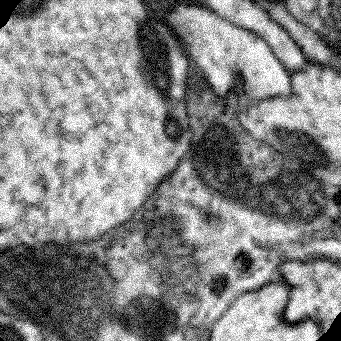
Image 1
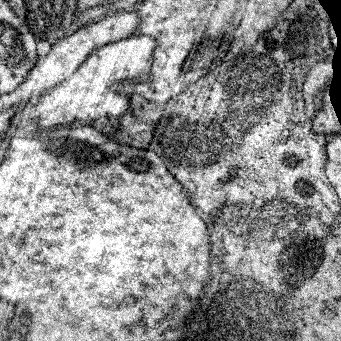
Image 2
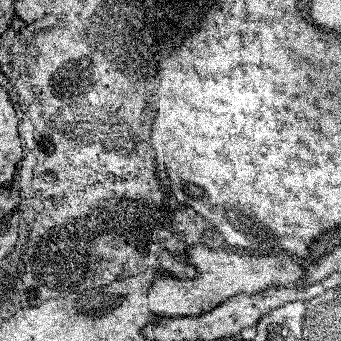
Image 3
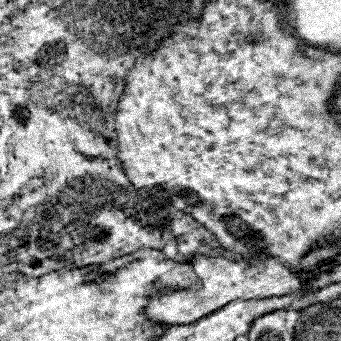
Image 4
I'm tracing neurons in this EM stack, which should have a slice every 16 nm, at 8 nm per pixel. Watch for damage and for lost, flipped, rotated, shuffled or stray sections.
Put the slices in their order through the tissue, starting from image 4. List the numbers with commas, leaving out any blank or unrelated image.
4, 3, 2, 1

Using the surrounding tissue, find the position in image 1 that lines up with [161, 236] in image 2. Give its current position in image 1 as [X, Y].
[110, 179]

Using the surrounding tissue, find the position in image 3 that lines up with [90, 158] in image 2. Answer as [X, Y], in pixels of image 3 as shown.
[239, 214]

